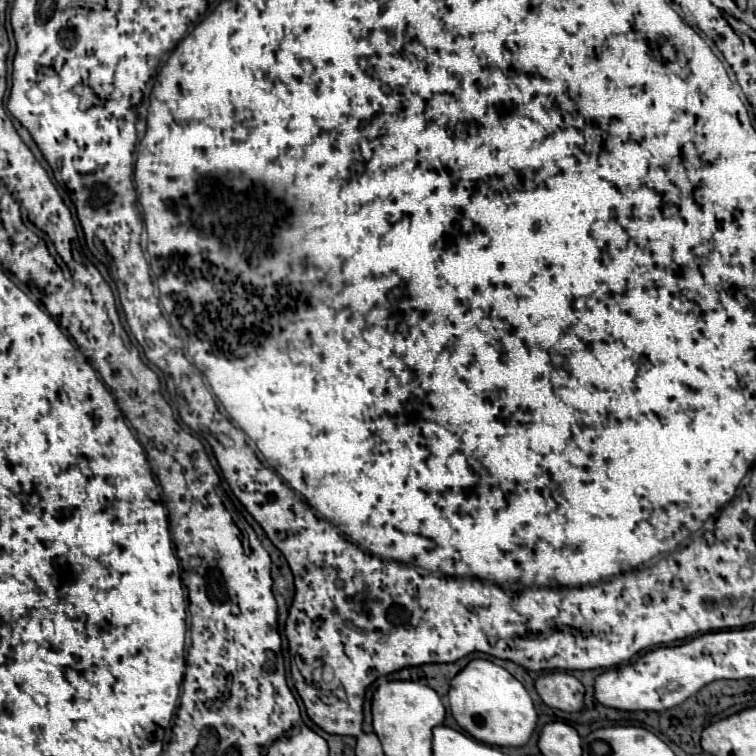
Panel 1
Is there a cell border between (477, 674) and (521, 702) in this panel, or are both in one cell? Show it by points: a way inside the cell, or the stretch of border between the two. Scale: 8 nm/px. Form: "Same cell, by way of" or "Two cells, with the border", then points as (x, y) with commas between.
Same cell, by way of (499, 692)

